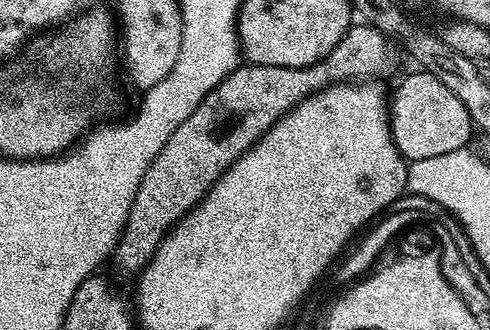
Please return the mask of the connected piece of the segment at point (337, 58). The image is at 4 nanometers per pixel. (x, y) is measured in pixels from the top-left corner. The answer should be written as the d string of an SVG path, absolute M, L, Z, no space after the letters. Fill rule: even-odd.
M361 21L343 33L343 41L327 53L315 65L299 69L287 69L279 65L249 63L236 67L171 133L167 145L159 149L155 161L143 173L135 201L125 221L125 229L113 248L111 264L121 275L140 276L165 236L173 226L185 218L192 207L219 181L219 177L243 153L247 153L261 138L295 105L317 91L332 87L335 83L377 81L393 63L394 44L383 32Z

